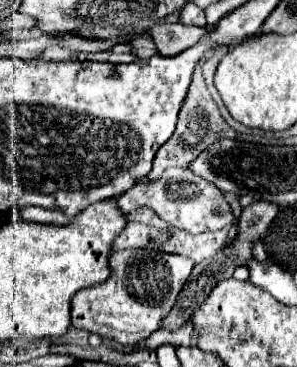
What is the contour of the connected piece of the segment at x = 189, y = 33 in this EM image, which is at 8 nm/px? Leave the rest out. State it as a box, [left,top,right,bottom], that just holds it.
[144,23,210,57]

